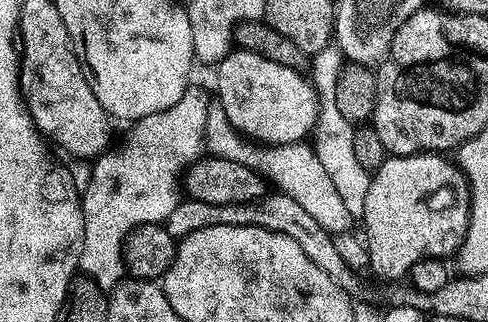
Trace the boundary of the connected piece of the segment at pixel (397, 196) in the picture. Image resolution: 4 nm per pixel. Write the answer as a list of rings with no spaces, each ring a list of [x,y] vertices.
[[[413,153],[410,157],[388,156],[380,169],[370,174],[369,191],[365,196],[361,218],[367,232],[365,244],[370,268],[385,277],[389,283],[398,282],[410,274],[413,263],[426,257],[450,258],[450,253],[460,252],[471,218],[471,191],[462,169],[454,160],[446,161],[439,153]]]

